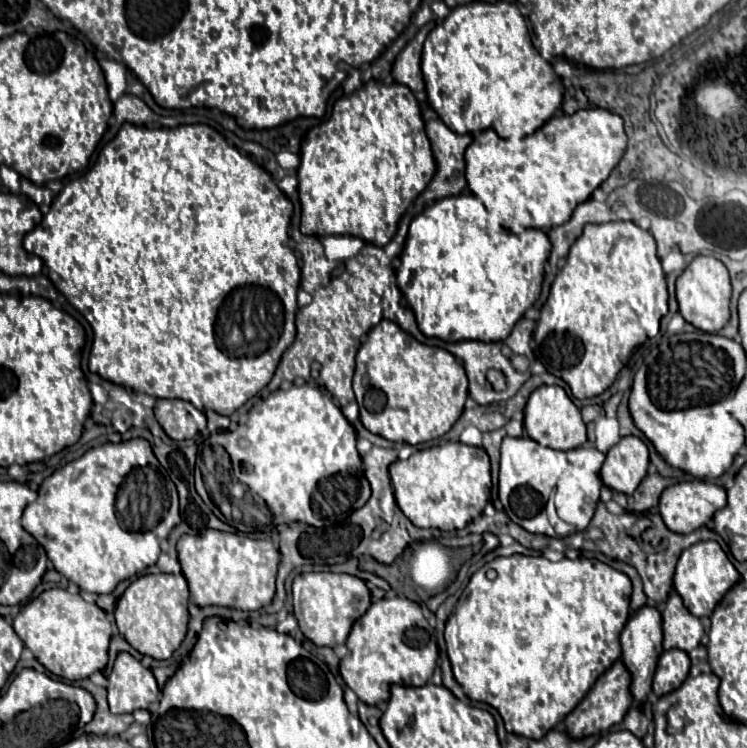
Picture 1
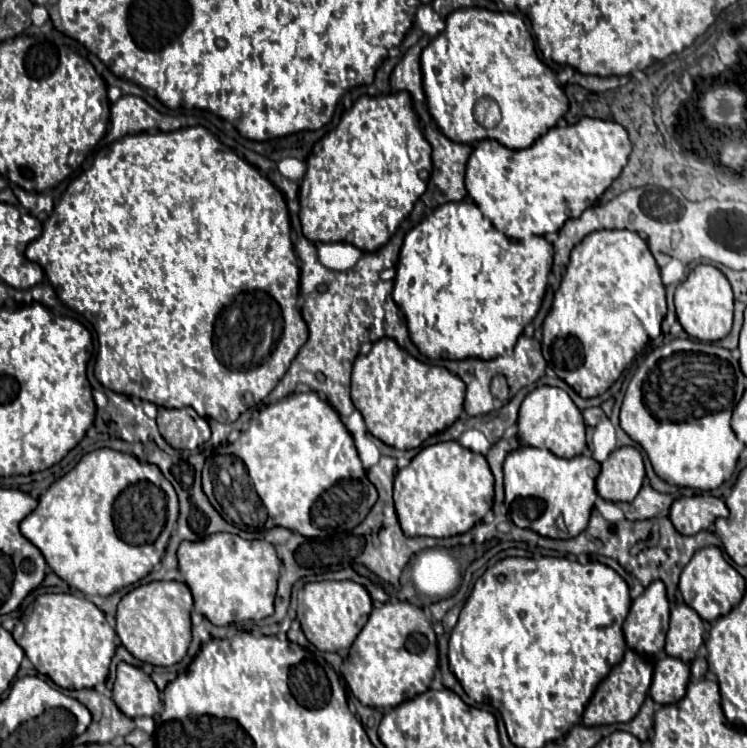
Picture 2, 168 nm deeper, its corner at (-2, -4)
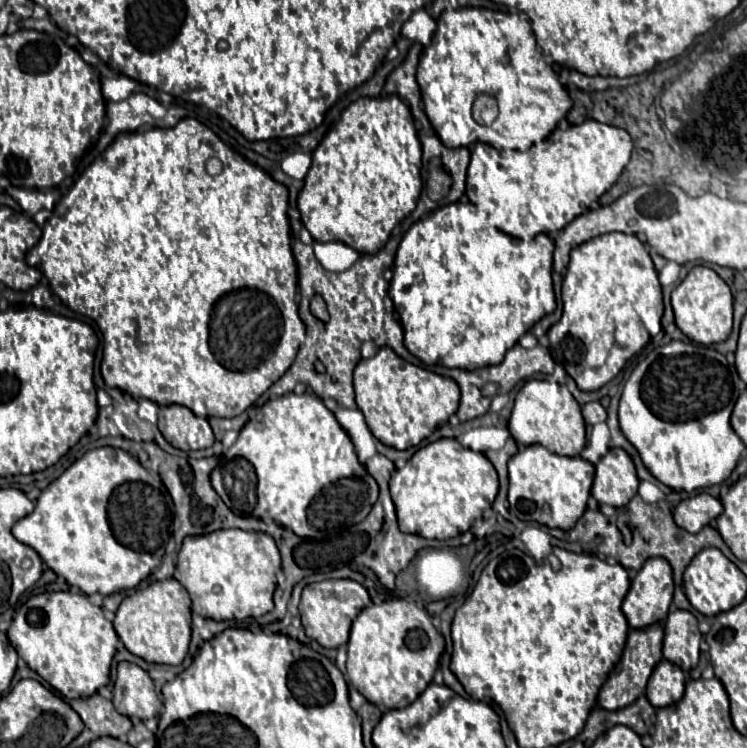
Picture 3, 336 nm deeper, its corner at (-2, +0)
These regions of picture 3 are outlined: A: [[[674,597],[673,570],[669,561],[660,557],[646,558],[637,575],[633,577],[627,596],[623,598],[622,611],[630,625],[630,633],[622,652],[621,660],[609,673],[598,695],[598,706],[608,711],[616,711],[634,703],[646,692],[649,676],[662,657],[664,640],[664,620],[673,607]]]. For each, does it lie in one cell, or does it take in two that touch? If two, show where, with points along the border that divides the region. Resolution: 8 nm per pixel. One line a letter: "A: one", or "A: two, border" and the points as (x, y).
A: two, border (662, 623), (660, 621), (641, 628), (633, 627), (631, 629)

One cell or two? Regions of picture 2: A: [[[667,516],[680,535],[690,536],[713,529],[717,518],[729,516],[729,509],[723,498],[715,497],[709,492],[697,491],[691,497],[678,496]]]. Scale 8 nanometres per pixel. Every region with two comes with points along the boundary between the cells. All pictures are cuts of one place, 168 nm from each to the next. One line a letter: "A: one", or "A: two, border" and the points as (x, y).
A: one

